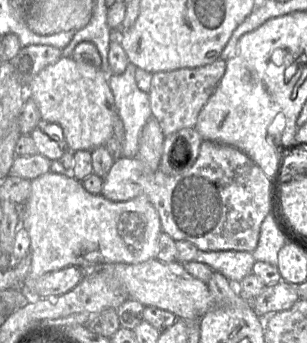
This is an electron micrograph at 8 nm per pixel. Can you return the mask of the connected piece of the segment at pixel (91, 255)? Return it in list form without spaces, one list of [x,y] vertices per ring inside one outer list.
[[[47,172],[31,180],[30,194],[21,209],[21,226],[27,230],[30,237],[32,264],[28,273],[28,280],[36,280],[47,272],[57,271],[68,266],[78,266],[82,269],[89,269],[108,263],[138,264],[150,259],[156,259],[158,254],[158,238],[162,233],[159,214],[145,195],[140,195],[127,201],[114,202],[106,199],[101,194],[91,194],[87,192],[82,182],[74,178],[71,173],[56,174],[53,172]]]

